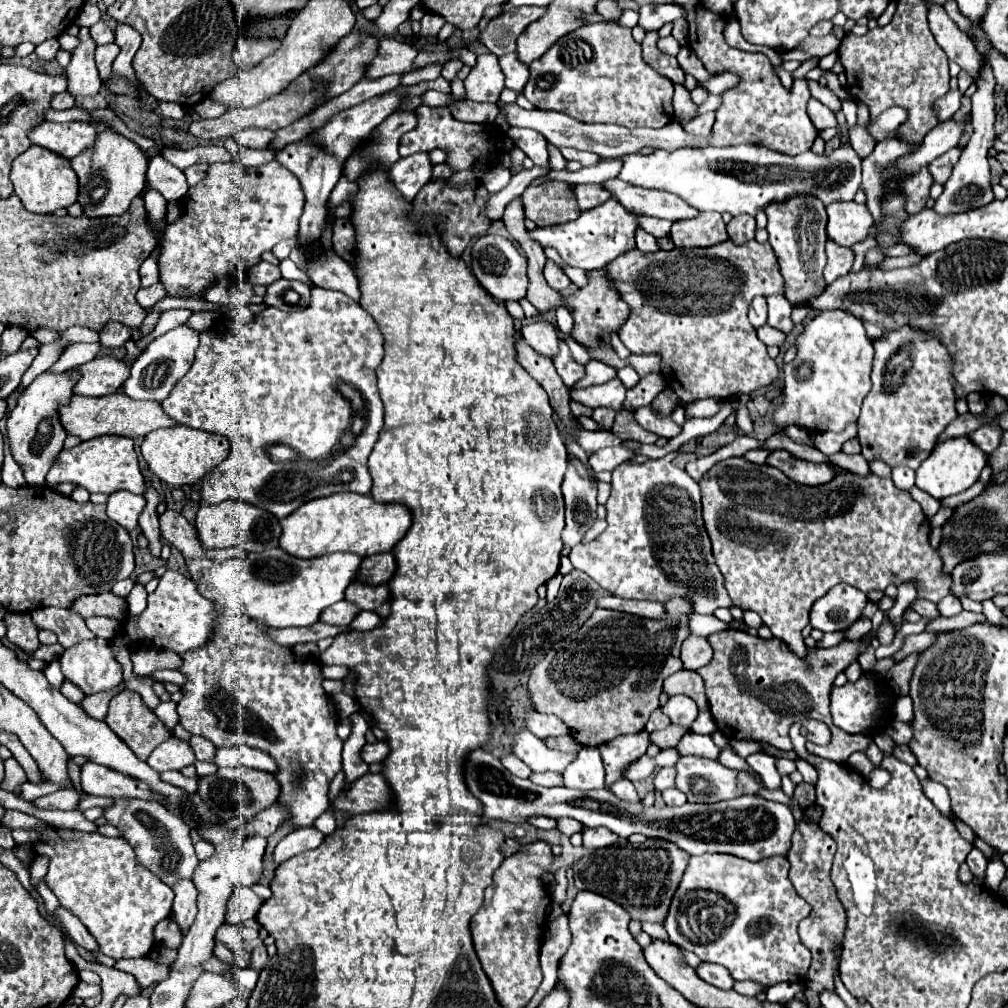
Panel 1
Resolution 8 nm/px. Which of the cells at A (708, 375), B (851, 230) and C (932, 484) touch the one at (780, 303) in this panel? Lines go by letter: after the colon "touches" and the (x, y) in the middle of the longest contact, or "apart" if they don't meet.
A: touches (775, 294)
B: apart
C: apart

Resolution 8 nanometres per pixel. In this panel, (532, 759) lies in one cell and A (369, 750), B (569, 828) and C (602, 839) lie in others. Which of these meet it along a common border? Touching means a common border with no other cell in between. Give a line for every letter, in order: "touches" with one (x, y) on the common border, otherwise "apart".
A: apart
B: apart
C: apart

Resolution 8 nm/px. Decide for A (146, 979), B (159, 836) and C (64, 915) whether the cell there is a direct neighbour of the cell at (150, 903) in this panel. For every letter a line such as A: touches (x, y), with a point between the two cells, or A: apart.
A: touches (131, 957)
B: touches (143, 865)
C: touches (82, 923)

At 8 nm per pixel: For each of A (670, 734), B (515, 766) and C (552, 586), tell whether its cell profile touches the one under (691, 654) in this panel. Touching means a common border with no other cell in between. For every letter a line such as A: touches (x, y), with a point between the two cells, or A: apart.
A: apart
B: apart
C: apart

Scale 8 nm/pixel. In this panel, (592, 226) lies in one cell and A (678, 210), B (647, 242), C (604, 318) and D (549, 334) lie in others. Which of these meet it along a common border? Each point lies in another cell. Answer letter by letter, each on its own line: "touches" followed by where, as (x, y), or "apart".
A: touches (624, 206)
B: touches (634, 236)
C: touches (596, 269)
D: apart

